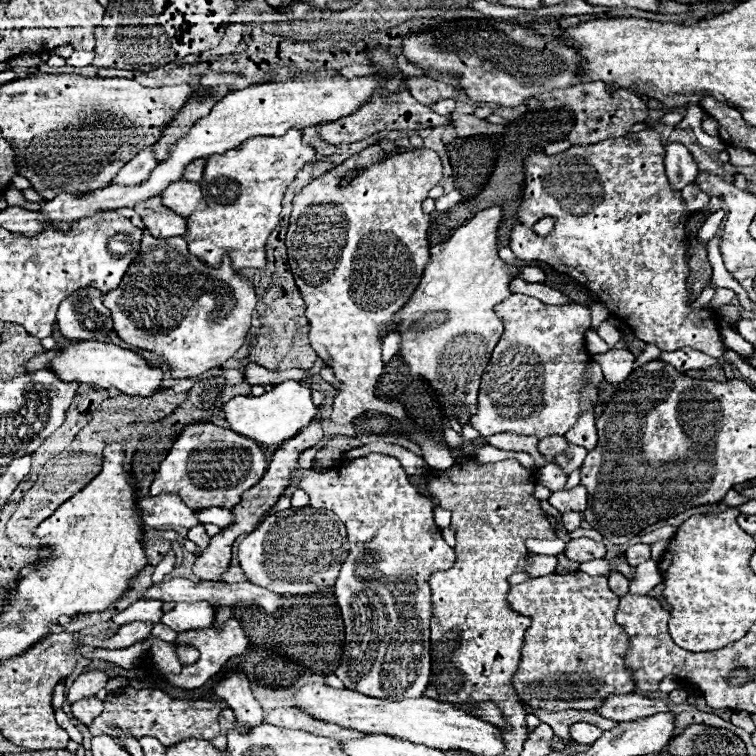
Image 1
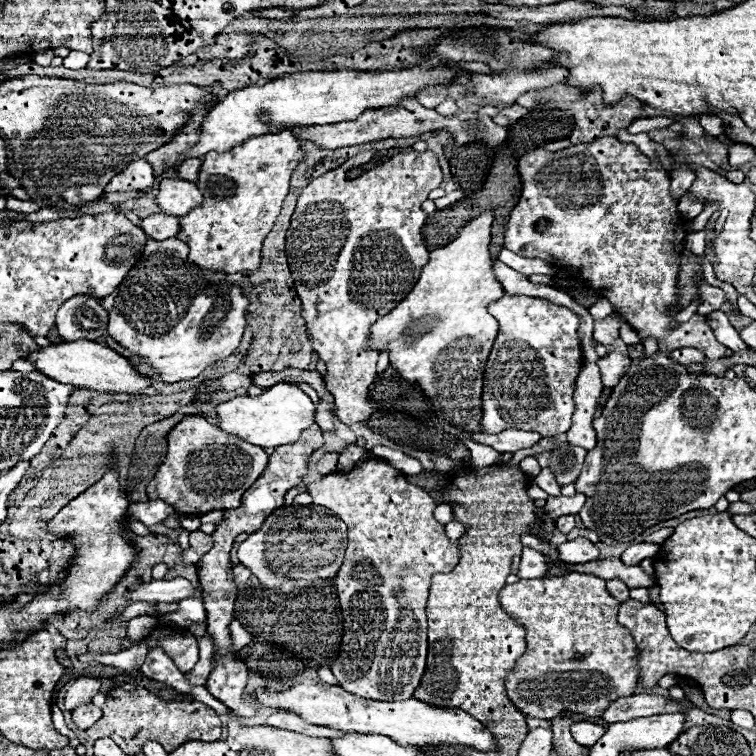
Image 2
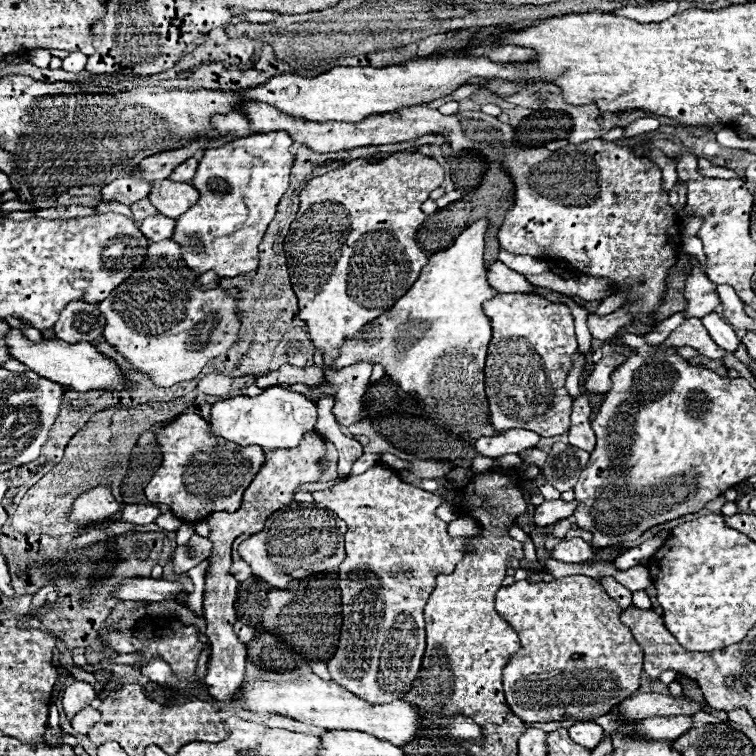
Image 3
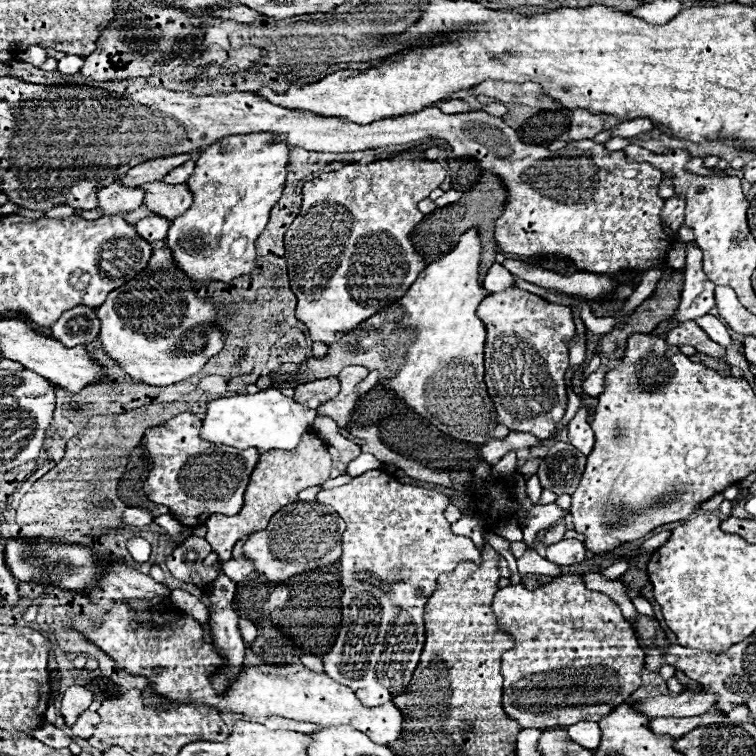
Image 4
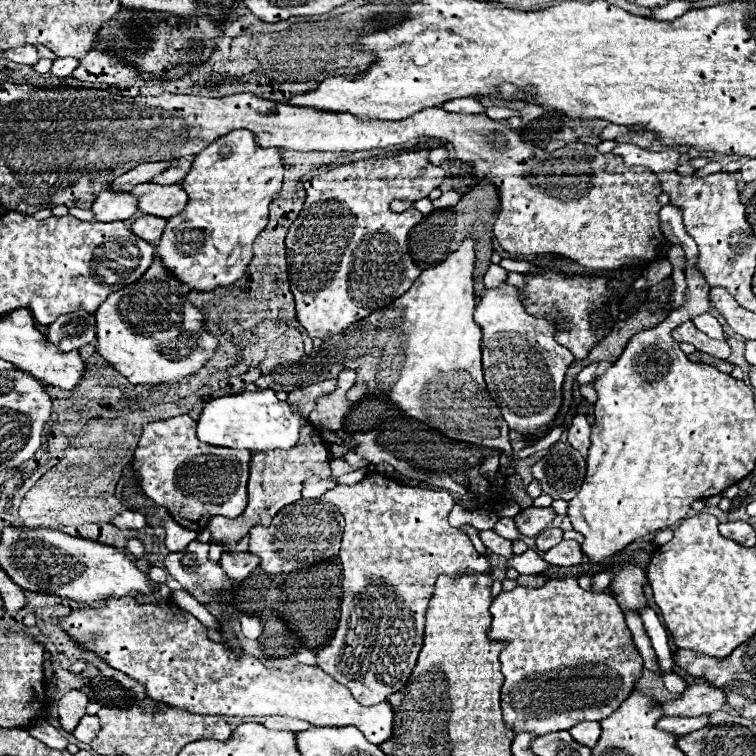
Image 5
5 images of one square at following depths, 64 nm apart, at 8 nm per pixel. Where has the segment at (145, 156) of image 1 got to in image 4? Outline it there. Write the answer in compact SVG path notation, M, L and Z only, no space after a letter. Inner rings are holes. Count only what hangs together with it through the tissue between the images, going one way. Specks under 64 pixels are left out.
M118 180L112 182L110 186L102 188L98 192L98 208L104 214L118 214L124 216L126 212L138 208L144 202L144 192L142 188L128 188L122 186Z

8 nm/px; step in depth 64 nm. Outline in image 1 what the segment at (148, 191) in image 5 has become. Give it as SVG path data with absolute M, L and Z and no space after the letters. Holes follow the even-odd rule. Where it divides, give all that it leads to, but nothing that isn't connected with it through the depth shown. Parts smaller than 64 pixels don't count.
M186 180L174 182L160 196L164 206L168 206L170 210L174 210L184 218L188 218L192 212L206 208L206 202L200 192L200 184L196 182L186 182Z

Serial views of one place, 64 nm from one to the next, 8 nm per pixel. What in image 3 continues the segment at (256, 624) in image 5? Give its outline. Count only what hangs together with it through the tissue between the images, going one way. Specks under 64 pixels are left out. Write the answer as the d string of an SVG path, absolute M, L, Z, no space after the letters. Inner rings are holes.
M236 622L236 624L234 624L234 632L236 632L238 640L244 642L244 644L248 644L248 642L254 638L254 628L250 628L250 626L242 624L242 622Z

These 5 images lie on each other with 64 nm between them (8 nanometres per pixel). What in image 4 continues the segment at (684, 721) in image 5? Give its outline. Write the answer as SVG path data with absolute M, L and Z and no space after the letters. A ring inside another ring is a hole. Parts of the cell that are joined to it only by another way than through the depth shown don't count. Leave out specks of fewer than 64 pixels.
M700 716L692 718L650 718L648 728L654 734L670 734L672 738L682 738L690 730L700 726Z

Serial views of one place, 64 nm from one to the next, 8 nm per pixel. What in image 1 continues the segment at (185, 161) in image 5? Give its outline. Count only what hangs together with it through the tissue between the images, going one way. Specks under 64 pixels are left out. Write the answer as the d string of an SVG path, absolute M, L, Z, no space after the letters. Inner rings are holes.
M198 158L198 160L190 162L190 164L186 166L186 176L184 176L184 180L200 182L202 176L204 176L204 166L206 166L206 158Z

